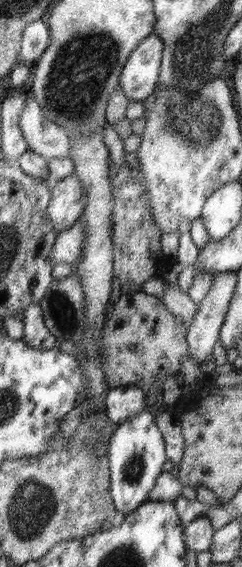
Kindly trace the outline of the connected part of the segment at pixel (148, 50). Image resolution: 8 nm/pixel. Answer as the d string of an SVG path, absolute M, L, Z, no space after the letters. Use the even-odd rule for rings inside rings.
M154 33L139 45L139 51L126 63L118 83L130 100L144 102L154 93L162 67L163 39Z

